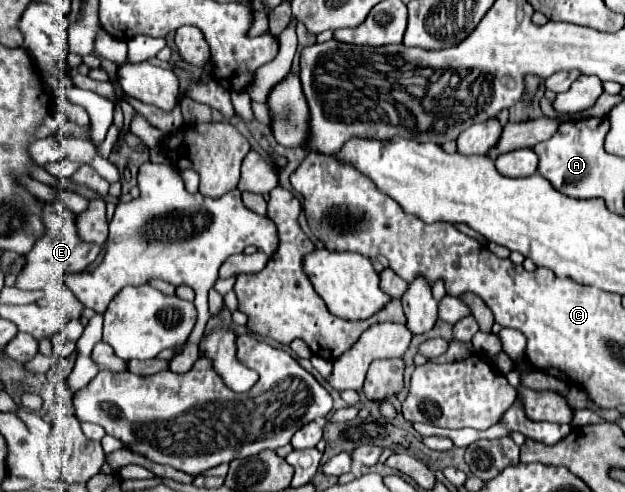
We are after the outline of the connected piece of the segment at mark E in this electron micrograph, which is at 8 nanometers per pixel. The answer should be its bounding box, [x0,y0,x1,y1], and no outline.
[16,201,100,289]

